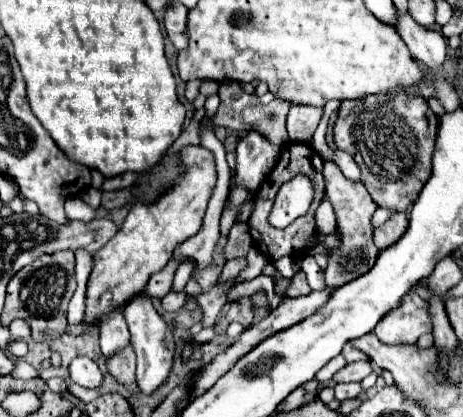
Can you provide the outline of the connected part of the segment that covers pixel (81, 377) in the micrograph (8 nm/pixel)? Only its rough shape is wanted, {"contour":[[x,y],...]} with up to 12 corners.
{"contour":[[87,356],[71,362],[71,380],[99,388],[103,372]]}

